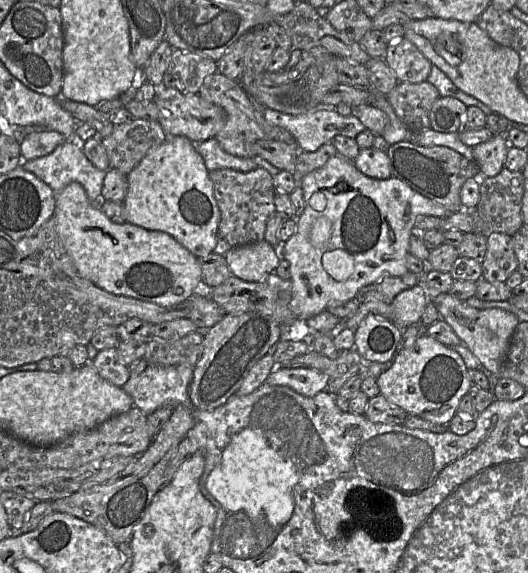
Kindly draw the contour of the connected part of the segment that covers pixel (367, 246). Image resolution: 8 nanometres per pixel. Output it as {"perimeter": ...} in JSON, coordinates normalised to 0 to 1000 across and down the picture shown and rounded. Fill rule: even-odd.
{"perimeter":[[[633,271],[606,291],[566,318],[574,332],[578,365],[561,380],[557,408],[530,429],[532,450],[547,459],[553,496],[551,539],[561,560],[580,560],[625,534],[640,534],[672,520],[689,499],[712,494],[727,485],[758,483],[773,475],[769,450],[775,443],[777,414],[786,407],[786,386],[792,377],[826,377],[841,380],[852,372],[841,360],[780,332],[759,314],[741,307],[718,314],[684,302],[669,286],[644,271]],[[608,377],[627,387],[627,414],[606,433],[587,424],[585,408],[591,391]]]}

